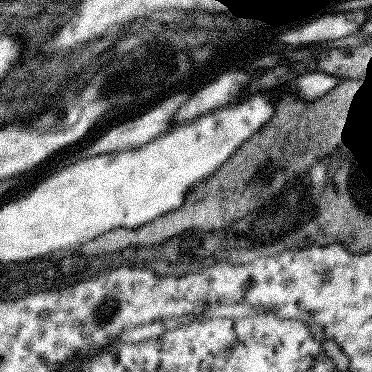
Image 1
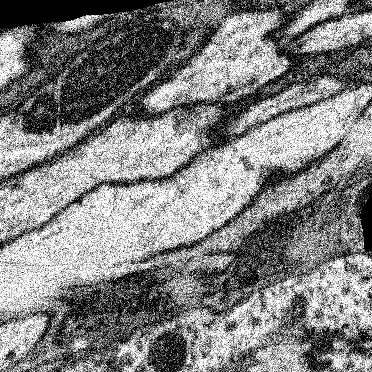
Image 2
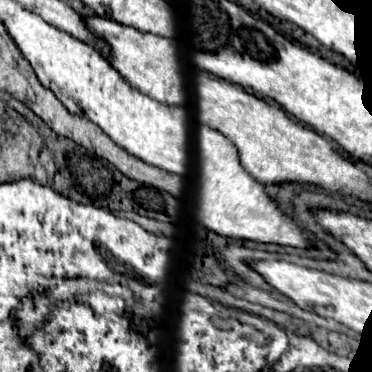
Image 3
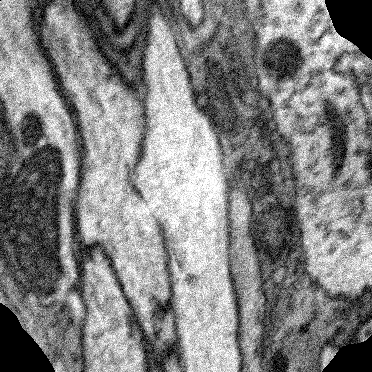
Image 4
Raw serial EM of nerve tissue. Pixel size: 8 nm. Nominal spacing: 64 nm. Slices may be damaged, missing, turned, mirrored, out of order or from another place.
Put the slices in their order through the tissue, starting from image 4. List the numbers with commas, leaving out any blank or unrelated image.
4, 3, 2, 1

